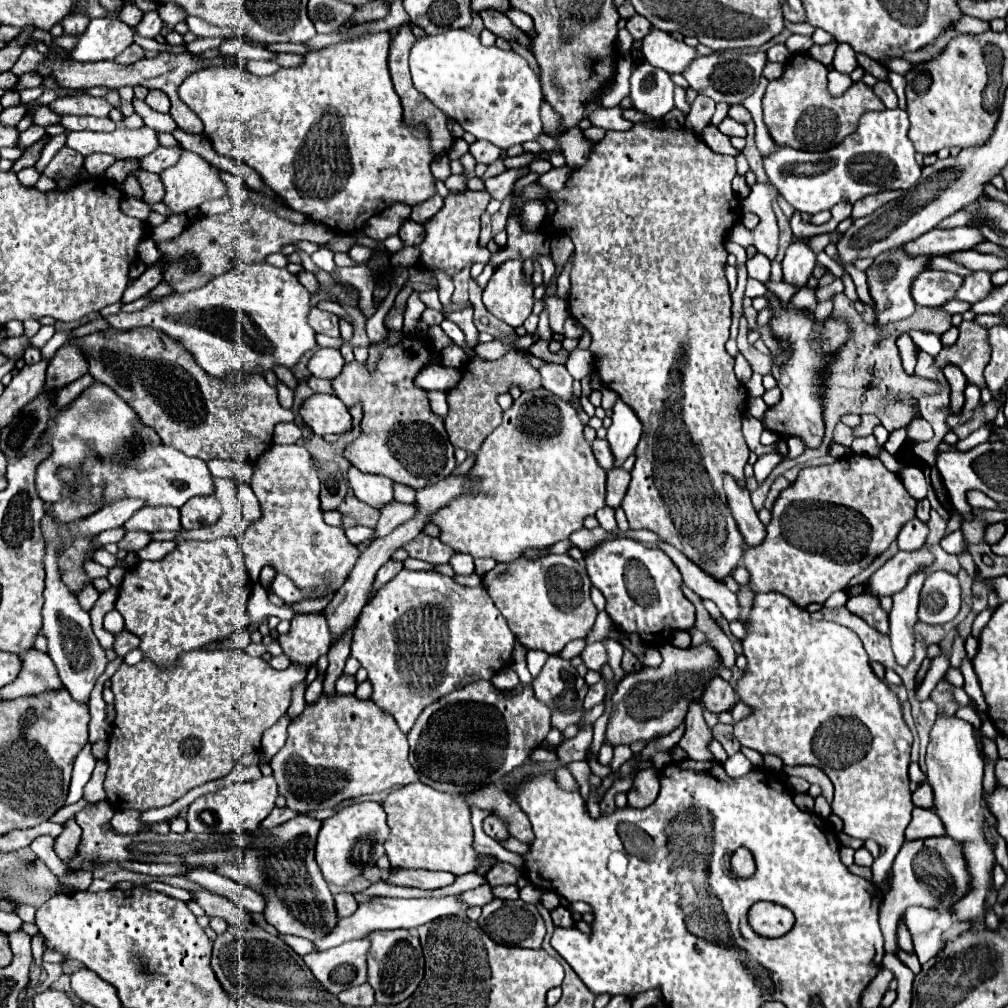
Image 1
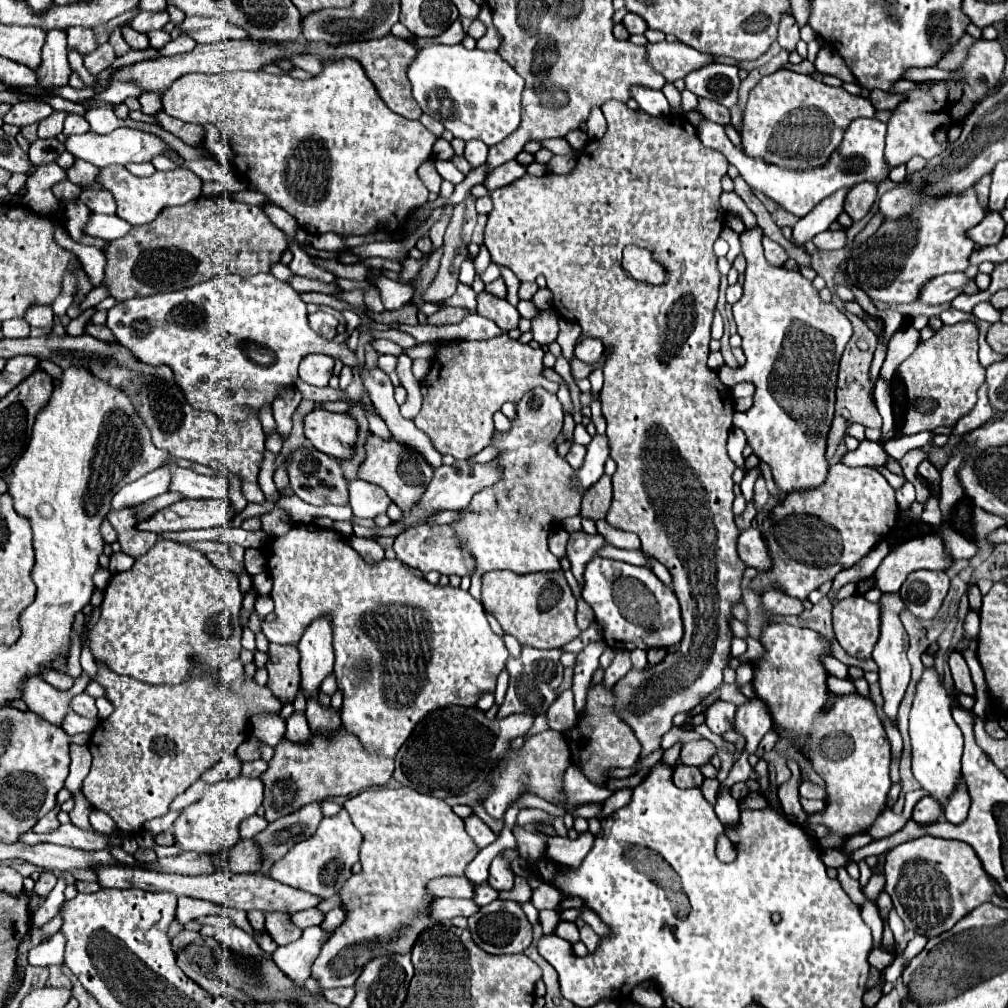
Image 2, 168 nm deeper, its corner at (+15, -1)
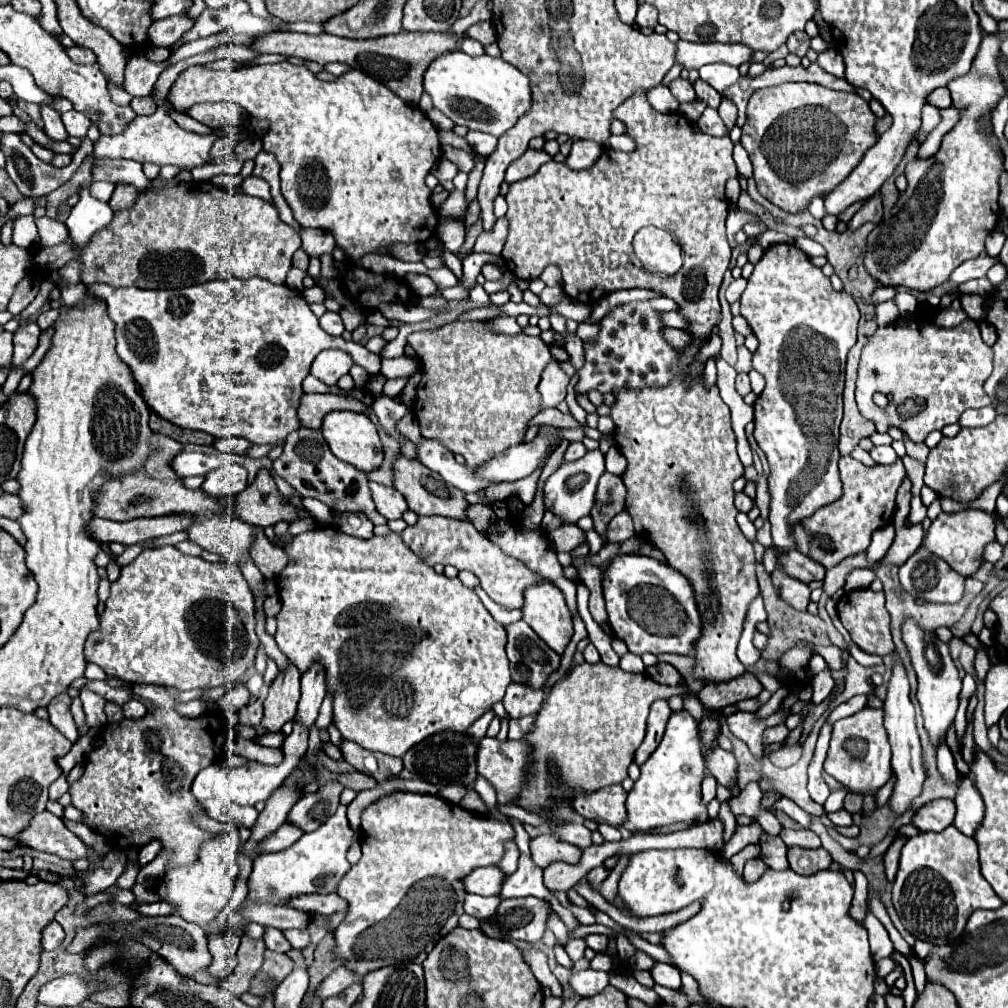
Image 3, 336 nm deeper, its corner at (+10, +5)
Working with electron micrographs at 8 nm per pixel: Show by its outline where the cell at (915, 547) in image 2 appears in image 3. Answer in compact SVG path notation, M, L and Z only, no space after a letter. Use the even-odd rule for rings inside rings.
M966 509L960 513L940 513L932 521L928 533L924 535L920 549L928 549L932 555L938 555L940 559L944 559L954 571L958 571L964 577L970 577L984 561L982 559L984 545L994 541L994 523L996 523L996 517L978 509Z

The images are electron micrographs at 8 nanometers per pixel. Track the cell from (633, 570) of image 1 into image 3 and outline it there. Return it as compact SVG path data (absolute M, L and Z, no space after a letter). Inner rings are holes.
M616 555L602 573L602 591L610 627L632 653L692 655L692 643L700 637L700 615L692 585L682 573L652 557Z

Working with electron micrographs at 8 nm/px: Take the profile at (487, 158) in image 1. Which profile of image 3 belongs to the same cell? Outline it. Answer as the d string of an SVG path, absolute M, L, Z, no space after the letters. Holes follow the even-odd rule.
M470 131L468 135L466 135L466 141L470 143L470 147L478 153L478 155L484 155L484 157L488 157L494 149L496 149L496 137L492 137L492 135L486 135L486 133L480 133L480 131Z

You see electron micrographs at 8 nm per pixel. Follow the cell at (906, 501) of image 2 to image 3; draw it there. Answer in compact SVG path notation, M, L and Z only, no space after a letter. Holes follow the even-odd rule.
M912 497L912 501L910 501L910 523L914 525L914 523L920 523L924 517L926 517L926 507L922 505L922 501L920 501L920 497Z

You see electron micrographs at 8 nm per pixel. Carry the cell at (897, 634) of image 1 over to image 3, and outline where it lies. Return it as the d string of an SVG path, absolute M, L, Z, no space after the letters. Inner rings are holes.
M894 651L892 653L894 659L894 667L892 667L892 675L890 681L886 685L888 695L884 701L884 727L888 731L888 739L892 745L892 771L896 773L896 785L894 785L894 793L890 797L890 805L896 813L904 813L906 807L910 805L910 801L920 795L922 791L922 783L924 783L924 771L922 771L922 753L920 753L920 739L916 733L916 723L914 723L914 707L910 703L910 683L908 683L908 675L906 675L906 667L900 659L900 655Z

